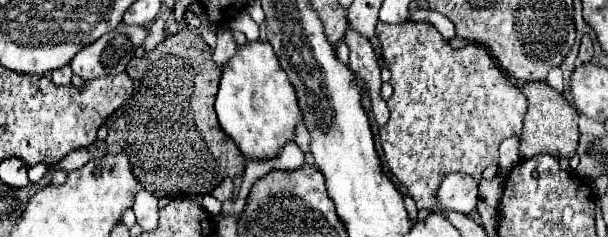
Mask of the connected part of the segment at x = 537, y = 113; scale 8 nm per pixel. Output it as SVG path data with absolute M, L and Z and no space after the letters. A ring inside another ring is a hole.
M542 81L524 83L522 93L528 99L528 113L524 119L524 131L520 137L520 155L530 159L534 155L554 155L554 157L574 157L578 147L578 111L564 99L562 93L548 87Z

